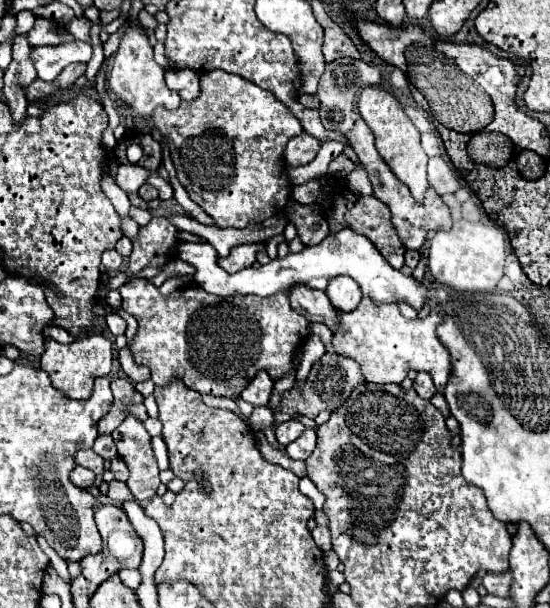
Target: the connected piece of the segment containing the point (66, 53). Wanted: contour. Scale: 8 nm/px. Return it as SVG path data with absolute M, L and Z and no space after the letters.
M72 41L58 47L34 47L32 63L36 67L36 75L42 81L52 81L56 75L70 63L88 63L92 57L92 45L84 41Z

